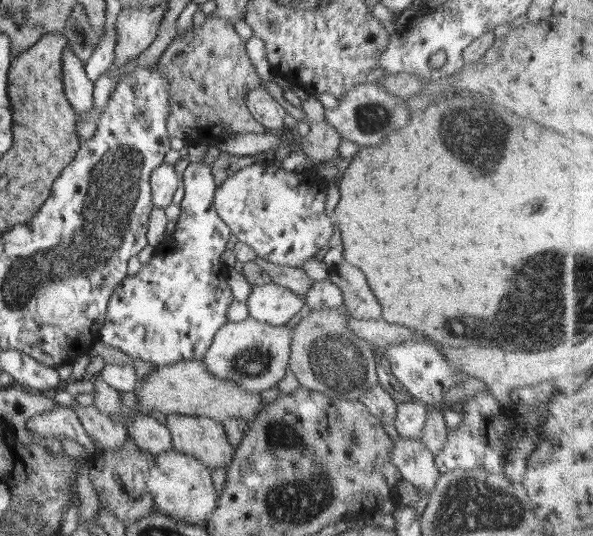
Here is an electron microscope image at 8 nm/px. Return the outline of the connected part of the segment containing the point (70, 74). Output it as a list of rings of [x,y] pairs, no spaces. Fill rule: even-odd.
[[[71,43],[65,45],[63,50],[63,87],[65,95],[76,111],[76,116],[93,110],[93,86],[94,82],[89,81],[83,67],[83,62],[73,54]]]

